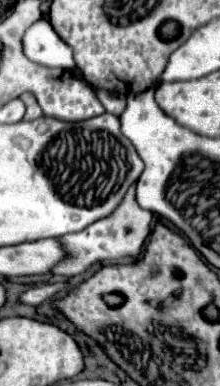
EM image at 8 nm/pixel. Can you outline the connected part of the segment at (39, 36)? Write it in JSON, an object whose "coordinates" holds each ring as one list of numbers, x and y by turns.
{"coordinates":[[40,20,26,30,24,52,30,60,49,68,65,70,75,67,72,48,60,40,48,20]]}

